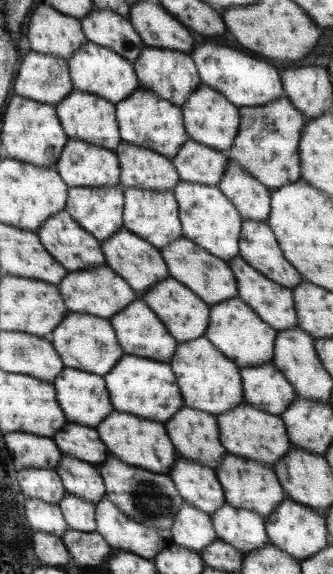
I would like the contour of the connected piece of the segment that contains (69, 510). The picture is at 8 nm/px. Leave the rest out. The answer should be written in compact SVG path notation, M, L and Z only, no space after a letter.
M66 494L57 503L67 529L90 533L95 530L94 504L72 494Z

